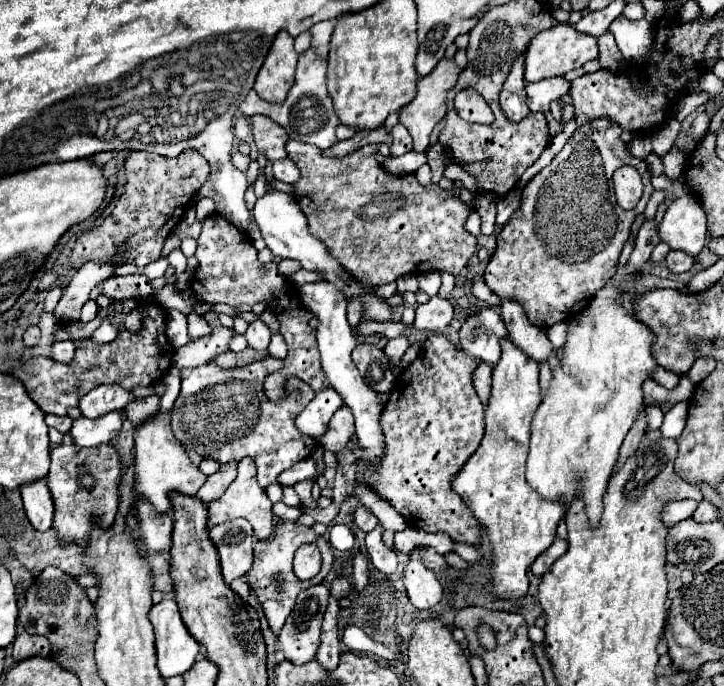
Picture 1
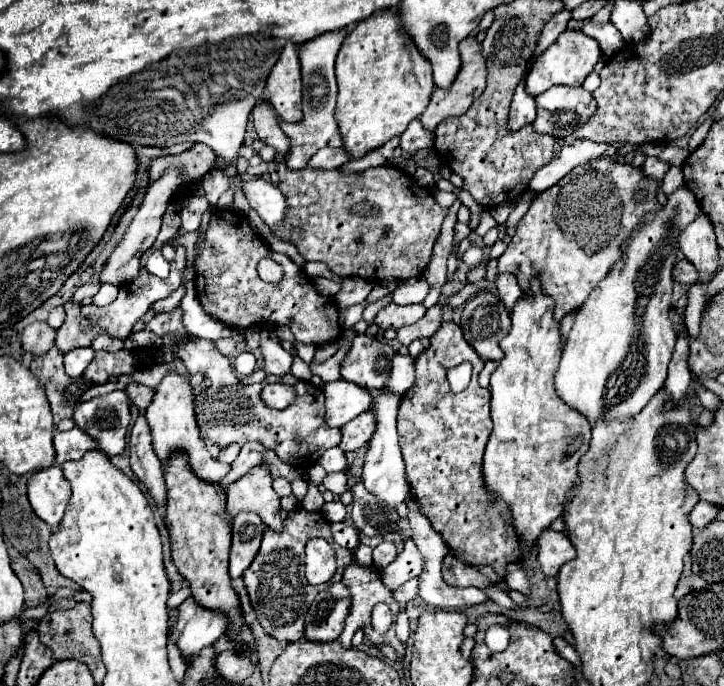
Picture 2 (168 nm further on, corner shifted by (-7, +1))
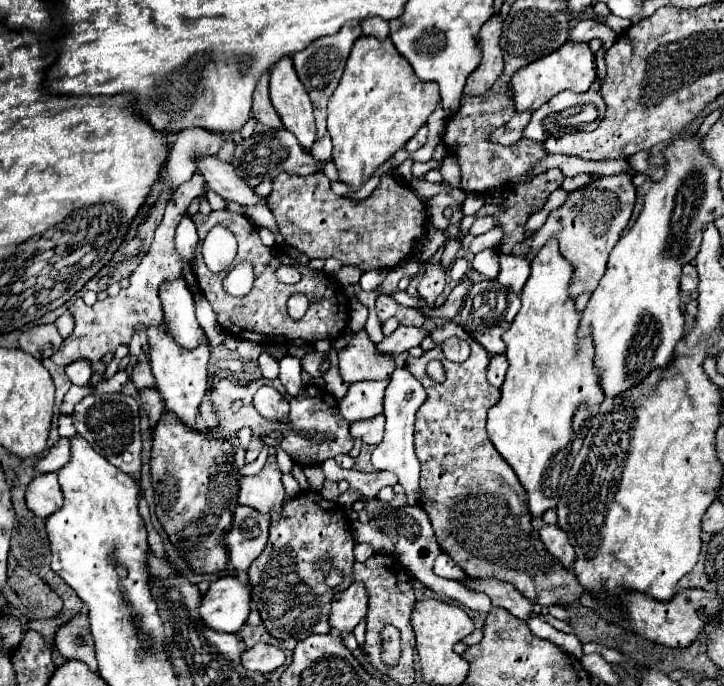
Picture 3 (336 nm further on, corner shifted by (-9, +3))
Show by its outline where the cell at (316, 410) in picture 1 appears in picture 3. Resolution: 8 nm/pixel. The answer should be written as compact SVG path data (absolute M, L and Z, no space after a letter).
M389 378L379 382L357 382L351 384L347 396L339 400L339 412L347 422L357 422L383 414L383 396Z

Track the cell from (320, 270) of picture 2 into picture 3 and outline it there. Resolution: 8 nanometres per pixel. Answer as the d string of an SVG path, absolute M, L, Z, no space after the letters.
M343 266L335 274L335 278L345 286L345 284L357 284L359 278L361 278L361 274L363 274L363 270L359 270L357 266Z

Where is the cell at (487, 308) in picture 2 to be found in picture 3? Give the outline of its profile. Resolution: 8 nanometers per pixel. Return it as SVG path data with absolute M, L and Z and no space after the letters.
M483 280L477 282L469 288L459 318L461 318L461 326L465 328L465 332L469 332L469 336L473 336L473 340L477 340L489 354L503 354L505 352L505 342L501 340L503 332L513 324L517 312L521 308L519 302L519 294L503 288L501 284L497 284L495 280Z

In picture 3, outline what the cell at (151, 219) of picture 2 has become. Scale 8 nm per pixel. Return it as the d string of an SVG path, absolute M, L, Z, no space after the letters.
M185 128L177 134L177 142L171 148L167 160L167 176L171 188L179 188L183 182L191 180L195 172L195 160L199 154L217 154L219 148L227 142L227 134L211 132L205 128Z

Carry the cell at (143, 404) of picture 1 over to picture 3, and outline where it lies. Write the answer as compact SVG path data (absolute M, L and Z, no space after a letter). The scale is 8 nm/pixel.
M141 358L133 372L131 372L131 382L137 386L137 388L151 388L155 384L155 378L153 378L153 372L151 372L151 366L149 366L149 358Z

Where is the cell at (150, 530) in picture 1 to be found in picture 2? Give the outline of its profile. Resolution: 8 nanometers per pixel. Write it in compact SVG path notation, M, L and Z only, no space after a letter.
M143 414L131 428L129 450L131 450L131 470L147 486L155 506L163 510L167 502L163 466L159 458L155 458L155 452L151 450L151 434L147 434L147 420L143 418Z

